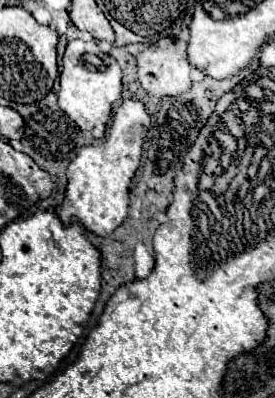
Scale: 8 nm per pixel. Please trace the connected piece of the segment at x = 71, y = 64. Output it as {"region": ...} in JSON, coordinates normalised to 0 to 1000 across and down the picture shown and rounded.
{"region":[[[262,101],[240,116],[225,141],[225,181],[218,181],[218,226],[211,226],[211,266],[291,317],[291,327],[327,332],[335,347],[378,347],[385,312],[400,307],[407,261],[436,246],[444,181],[429,156],[364,131],[342,101]]]}

